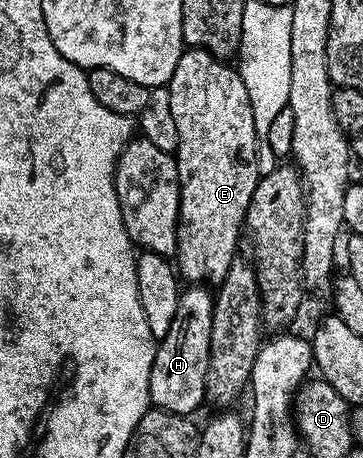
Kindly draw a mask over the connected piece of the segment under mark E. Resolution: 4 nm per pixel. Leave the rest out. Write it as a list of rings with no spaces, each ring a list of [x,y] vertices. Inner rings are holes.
[[[187,47],[183,51],[168,87],[176,130],[180,130],[176,159],[182,197],[178,211],[176,268],[183,281],[209,282],[217,286],[224,274],[228,274],[228,266],[232,266],[235,256],[239,255],[238,235],[243,235],[248,202],[252,202],[252,194],[260,179],[256,118],[252,118],[252,102],[237,67],[216,59],[202,48]]]

